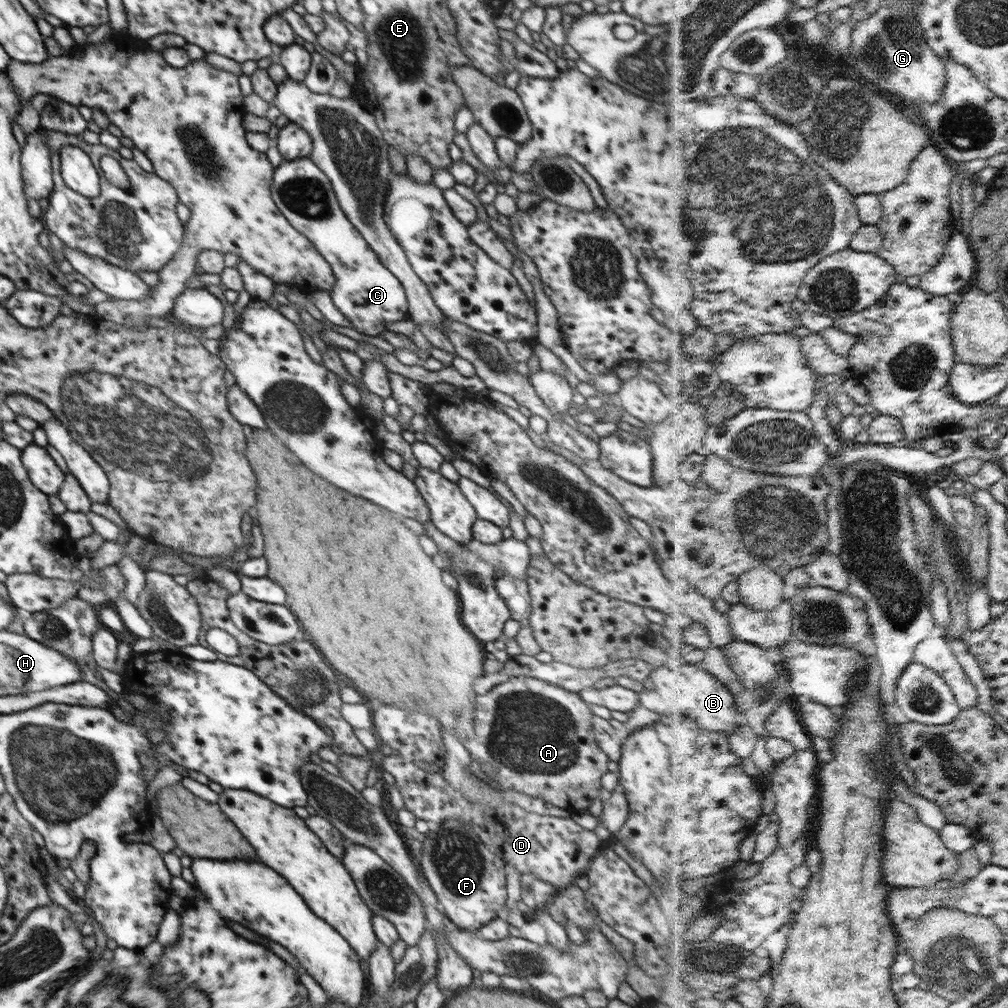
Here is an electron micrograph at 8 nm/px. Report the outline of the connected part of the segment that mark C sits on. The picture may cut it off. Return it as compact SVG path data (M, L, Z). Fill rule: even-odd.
M305 157L283 161L273 173L273 202L286 220L310 240L333 270L336 282L330 296L336 308L358 331L370 336L388 330L384 322L407 320L410 317L409 303L402 283L382 265L366 239L348 220L335 196L332 182L324 172Z

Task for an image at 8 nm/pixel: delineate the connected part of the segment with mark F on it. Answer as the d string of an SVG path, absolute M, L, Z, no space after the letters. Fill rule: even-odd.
M446 819L432 826L423 840L420 870L430 884L438 902L444 907L444 914L464 931L476 931L502 914L507 899L506 862L485 845L472 827L465 826L462 820Z

